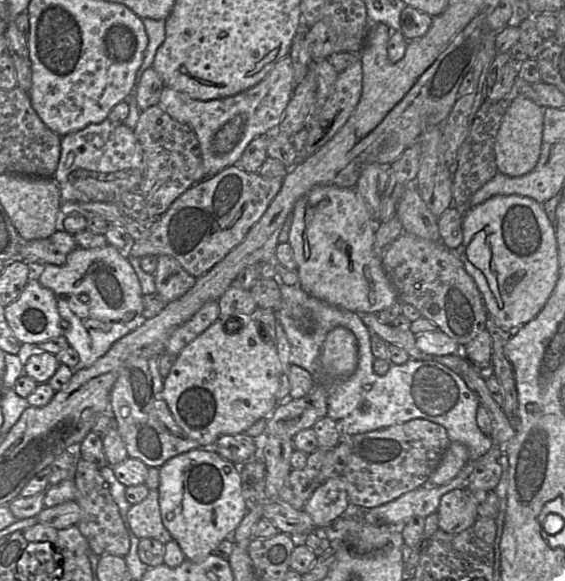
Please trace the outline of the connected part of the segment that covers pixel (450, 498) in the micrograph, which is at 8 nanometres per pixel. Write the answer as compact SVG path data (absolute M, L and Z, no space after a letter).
M466 488L454 489L441 497L437 514L441 530L461 533L478 519L477 500Z

